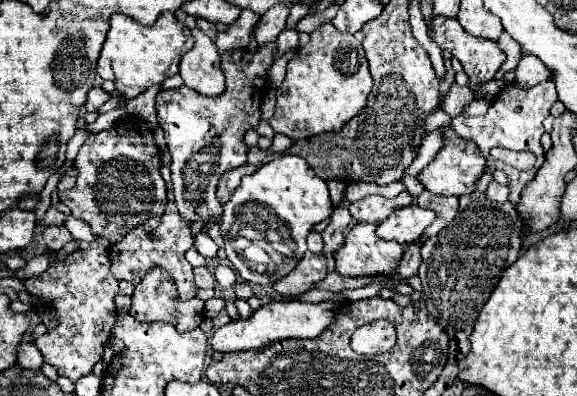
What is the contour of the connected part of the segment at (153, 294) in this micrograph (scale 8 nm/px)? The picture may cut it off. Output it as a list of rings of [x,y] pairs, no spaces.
[[[154,268],[150,270],[140,284],[136,284],[136,290],[132,294],[132,306],[128,310],[128,314],[140,322],[172,322],[180,332],[188,332],[192,328],[198,328],[202,322],[202,312],[204,312],[204,302],[200,298],[192,298],[188,302],[182,302],[176,298],[176,286],[174,282],[170,282],[168,272]]]

